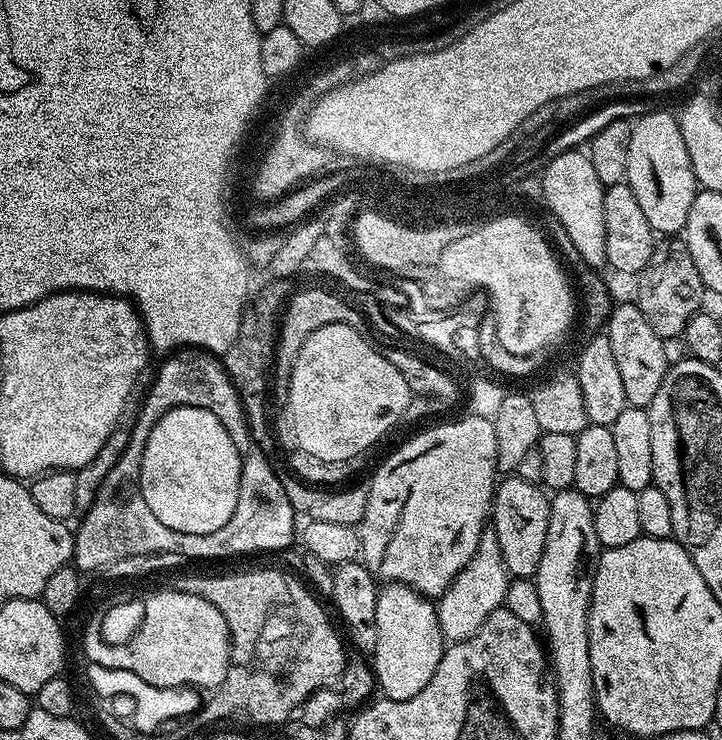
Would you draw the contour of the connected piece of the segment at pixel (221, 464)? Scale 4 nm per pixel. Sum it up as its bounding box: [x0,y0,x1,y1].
[144,406,241,534]

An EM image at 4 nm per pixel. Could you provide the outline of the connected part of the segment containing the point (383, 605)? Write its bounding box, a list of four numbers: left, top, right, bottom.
[370,583,446,700]

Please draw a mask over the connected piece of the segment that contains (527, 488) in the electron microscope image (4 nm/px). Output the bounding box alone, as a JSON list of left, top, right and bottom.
[490,474,551,577]

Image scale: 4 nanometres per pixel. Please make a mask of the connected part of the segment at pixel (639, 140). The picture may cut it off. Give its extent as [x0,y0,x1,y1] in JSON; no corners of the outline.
[626,110,698,233]

